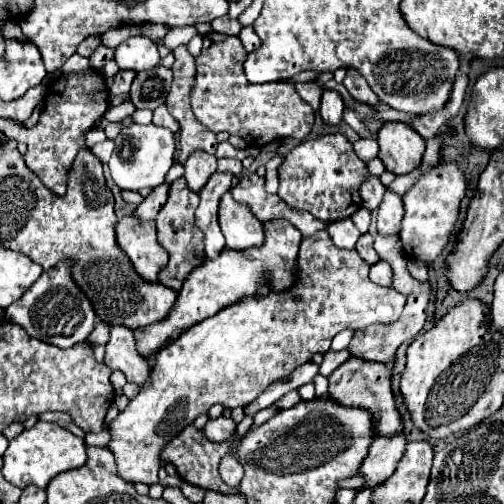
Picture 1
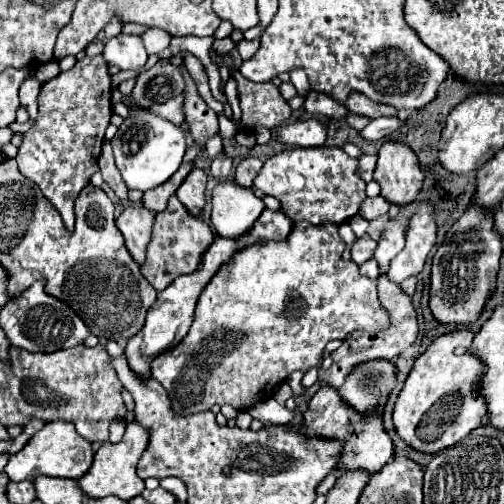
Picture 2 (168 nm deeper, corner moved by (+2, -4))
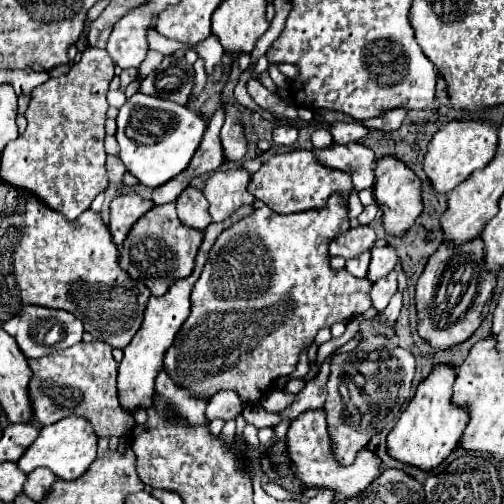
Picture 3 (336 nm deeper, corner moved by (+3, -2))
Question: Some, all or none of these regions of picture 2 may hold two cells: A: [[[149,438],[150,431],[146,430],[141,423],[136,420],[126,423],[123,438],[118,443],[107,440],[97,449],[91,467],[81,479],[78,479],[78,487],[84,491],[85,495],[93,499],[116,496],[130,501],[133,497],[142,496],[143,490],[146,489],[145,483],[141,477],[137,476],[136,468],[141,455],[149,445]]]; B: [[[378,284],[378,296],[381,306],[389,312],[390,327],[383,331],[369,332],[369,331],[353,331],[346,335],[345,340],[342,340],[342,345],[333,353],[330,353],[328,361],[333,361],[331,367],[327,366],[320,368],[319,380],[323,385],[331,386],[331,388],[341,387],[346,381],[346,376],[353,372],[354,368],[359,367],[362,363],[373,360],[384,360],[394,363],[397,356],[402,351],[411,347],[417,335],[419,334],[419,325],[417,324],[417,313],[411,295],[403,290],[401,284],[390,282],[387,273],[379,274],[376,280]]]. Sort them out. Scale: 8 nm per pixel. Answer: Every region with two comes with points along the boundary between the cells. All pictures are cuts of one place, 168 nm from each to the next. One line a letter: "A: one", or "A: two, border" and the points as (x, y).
A: one
B: one

